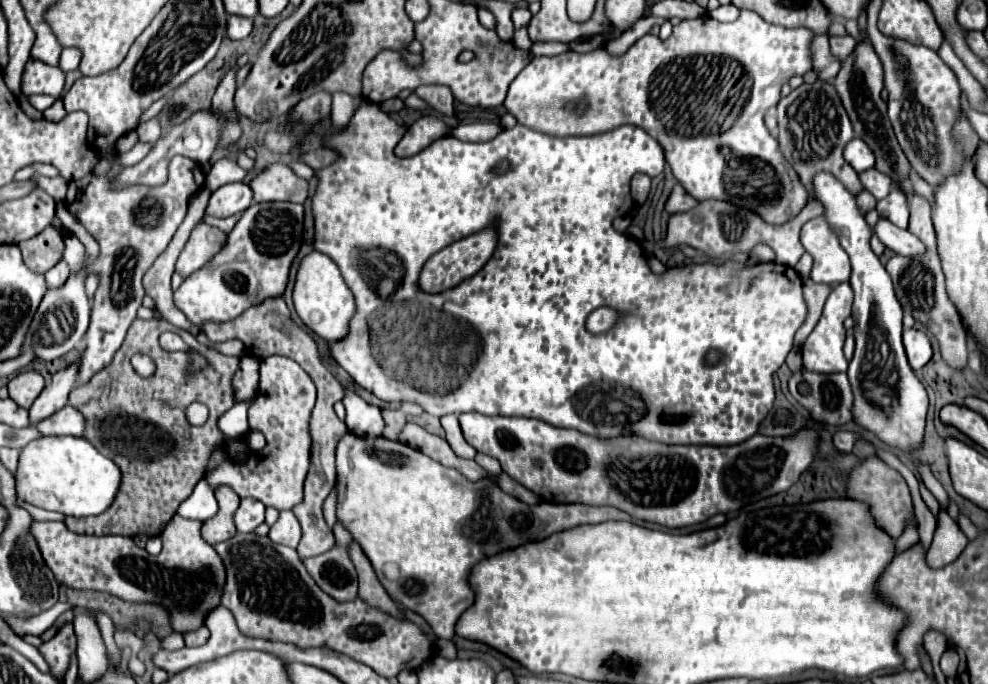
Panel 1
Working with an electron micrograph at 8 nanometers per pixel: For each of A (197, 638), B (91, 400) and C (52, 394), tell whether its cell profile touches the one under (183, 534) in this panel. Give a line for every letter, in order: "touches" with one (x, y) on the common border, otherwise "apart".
A: touches (194, 630)
B: touches (94, 535)
C: apart

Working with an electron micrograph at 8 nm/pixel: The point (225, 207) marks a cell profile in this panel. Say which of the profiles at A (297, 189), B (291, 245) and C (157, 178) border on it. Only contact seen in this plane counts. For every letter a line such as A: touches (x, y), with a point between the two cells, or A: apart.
A: touches (252, 192)
B: touches (247, 209)
C: apart

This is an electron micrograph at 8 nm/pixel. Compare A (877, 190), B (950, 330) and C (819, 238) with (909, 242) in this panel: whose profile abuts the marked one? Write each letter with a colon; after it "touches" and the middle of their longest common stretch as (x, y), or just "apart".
A: apart
B: touches (920, 241)
C: apart

